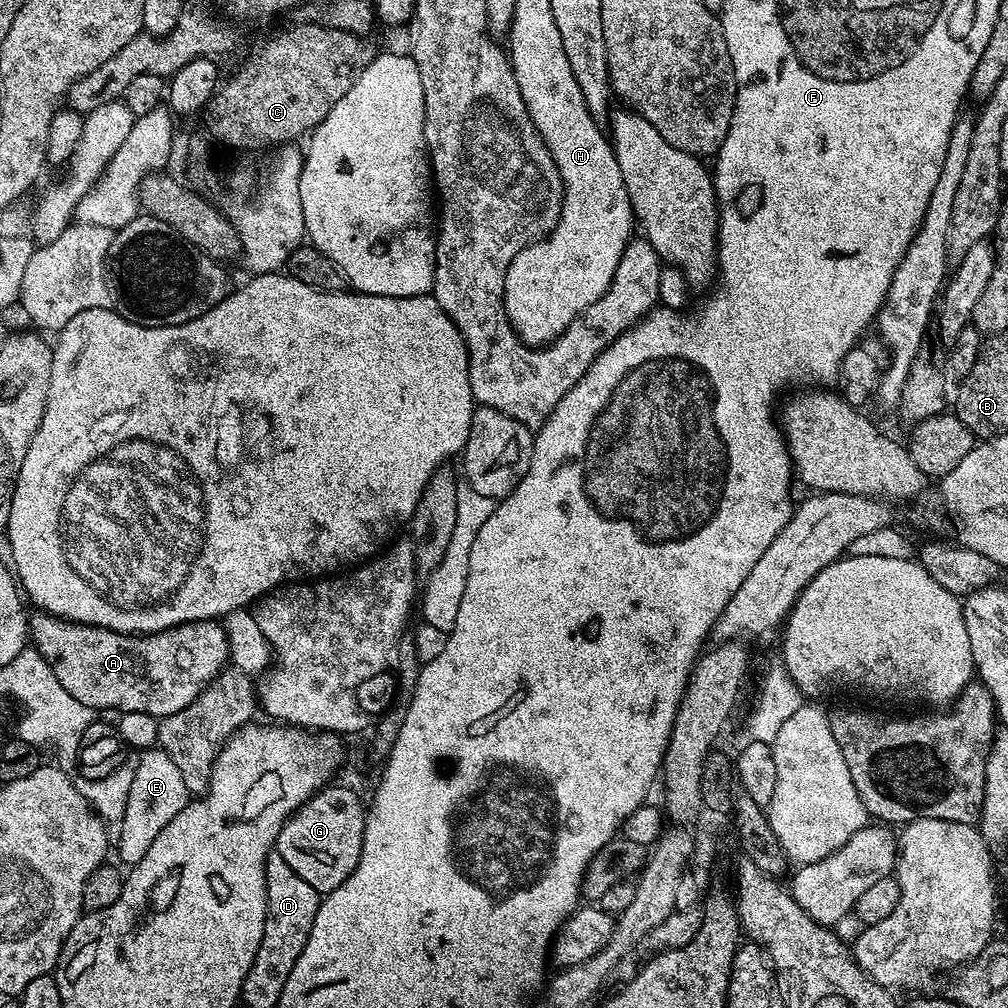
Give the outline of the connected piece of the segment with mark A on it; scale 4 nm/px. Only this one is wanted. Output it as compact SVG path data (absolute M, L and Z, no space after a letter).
M33 615L30 620L31 643L40 651L42 658L46 658L50 670L54 670L54 678L58 678L58 682L62 682L62 690L66 690L66 694L70 694L70 698L82 702L85 710L105 708L106 711L114 712L114 714L137 711L139 714L148 714L157 718L178 714L178 710L190 706L190 702L194 702L194 698L198 698L198 694L204 690L204 687L215 678L230 660L228 639L224 633L224 627L216 620L195 620L189 624L179 624L177 628L168 628L164 632L149 632L142 636L133 636L127 632L112 632L110 629L100 628L96 624L78 624L71 620L64 620L61 616L36 615L40 616L35 617Z

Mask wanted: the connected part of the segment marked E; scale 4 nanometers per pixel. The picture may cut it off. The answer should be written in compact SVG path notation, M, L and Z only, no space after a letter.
M158 746L145 749L139 753L140 761L131 769L134 783L130 786L130 798L126 798L126 814L122 818L122 826L118 829L120 836L120 860L124 866L142 862L146 858L146 850L154 843L154 838L170 826L170 822L188 805L190 793L186 782L182 782L182 774L178 766Z

